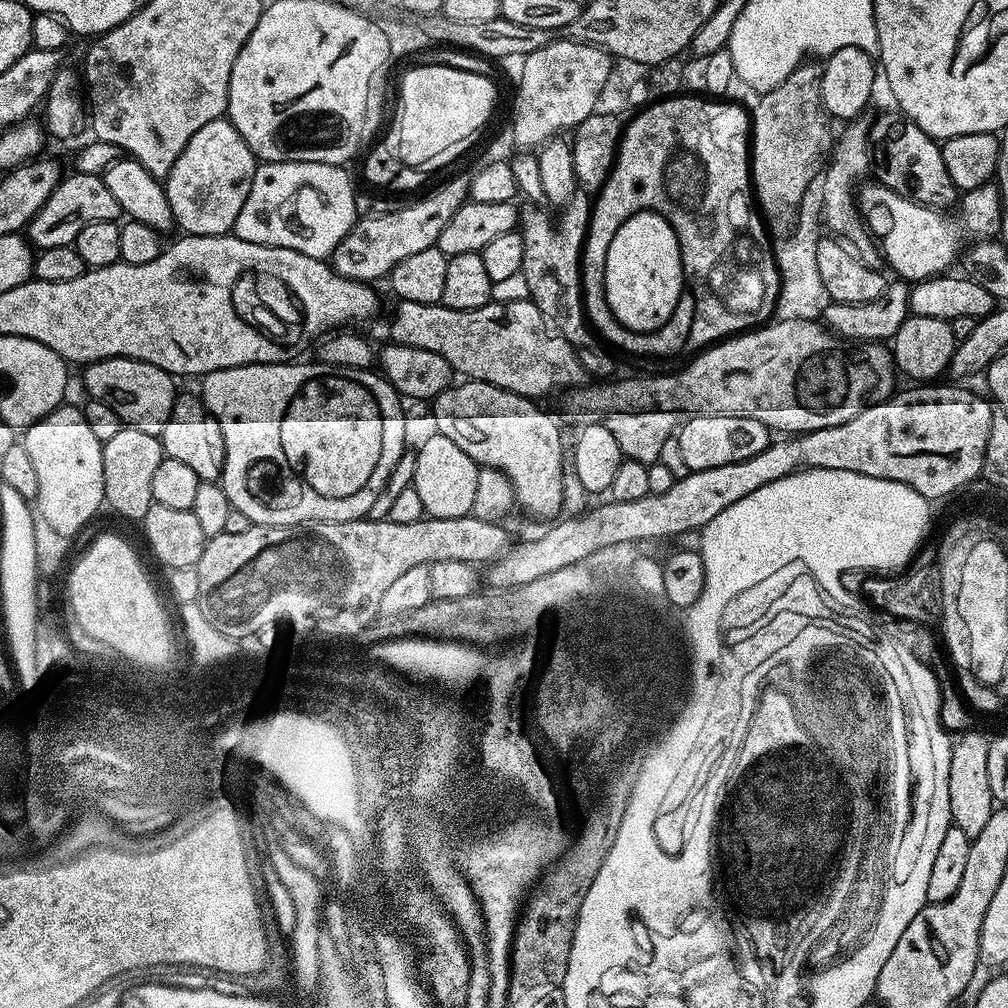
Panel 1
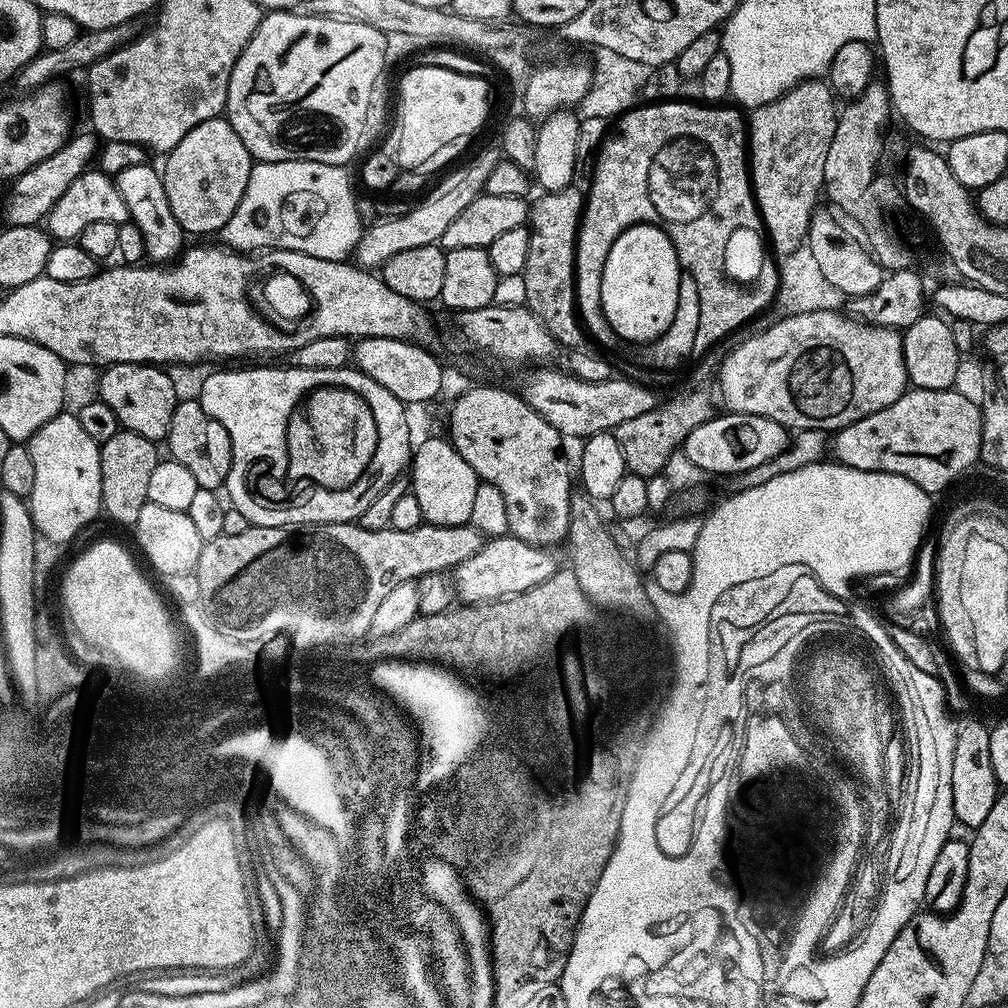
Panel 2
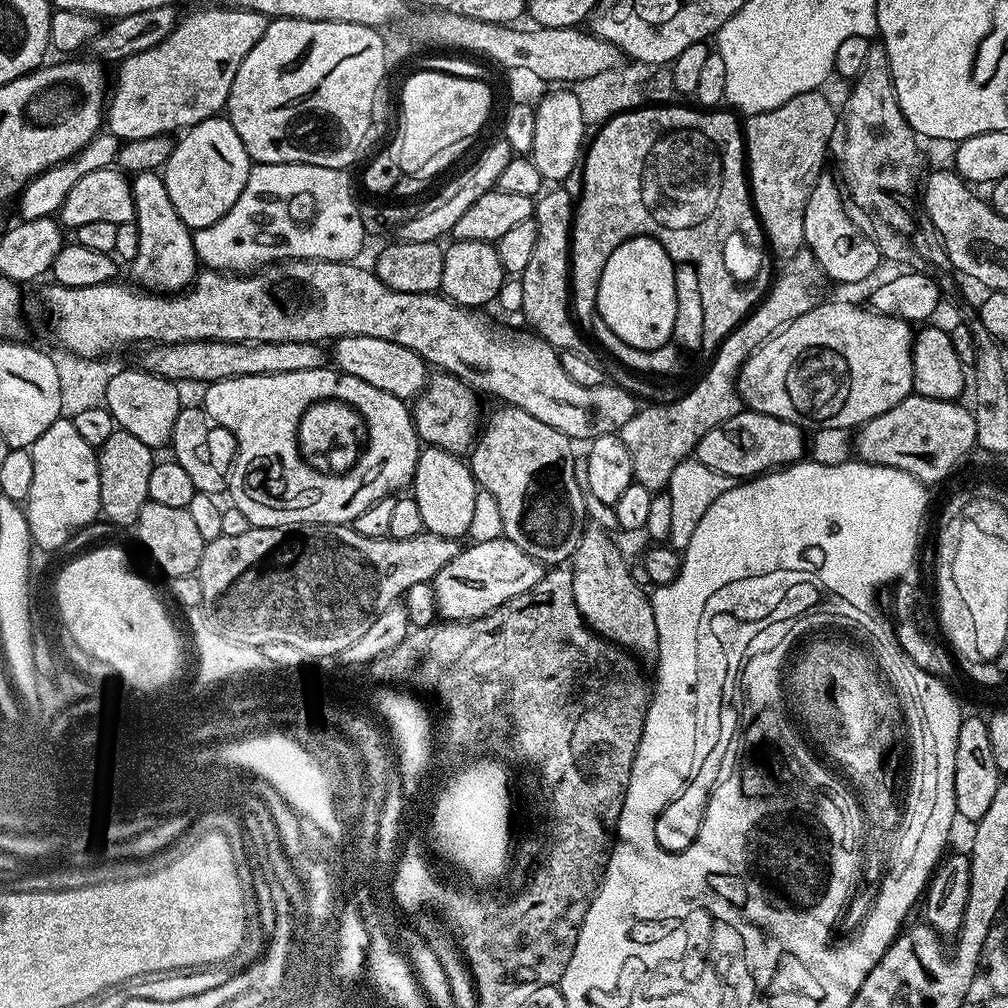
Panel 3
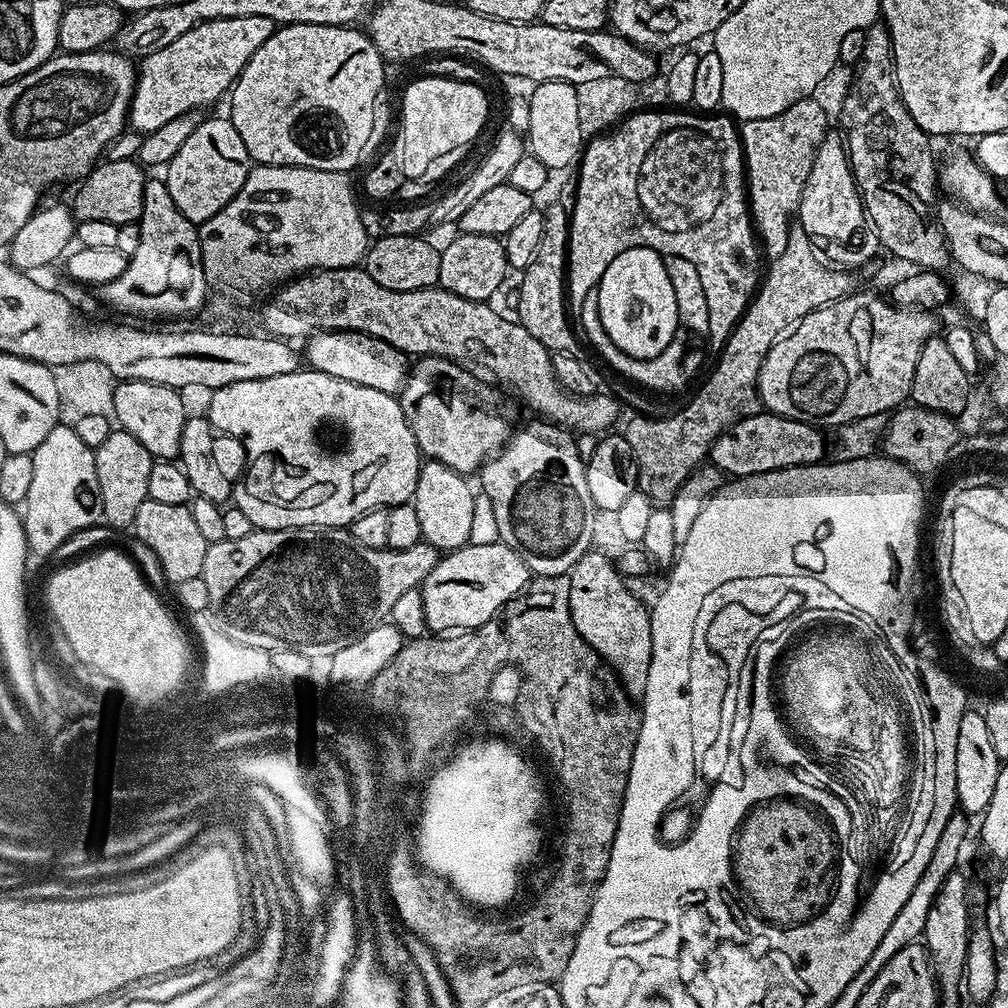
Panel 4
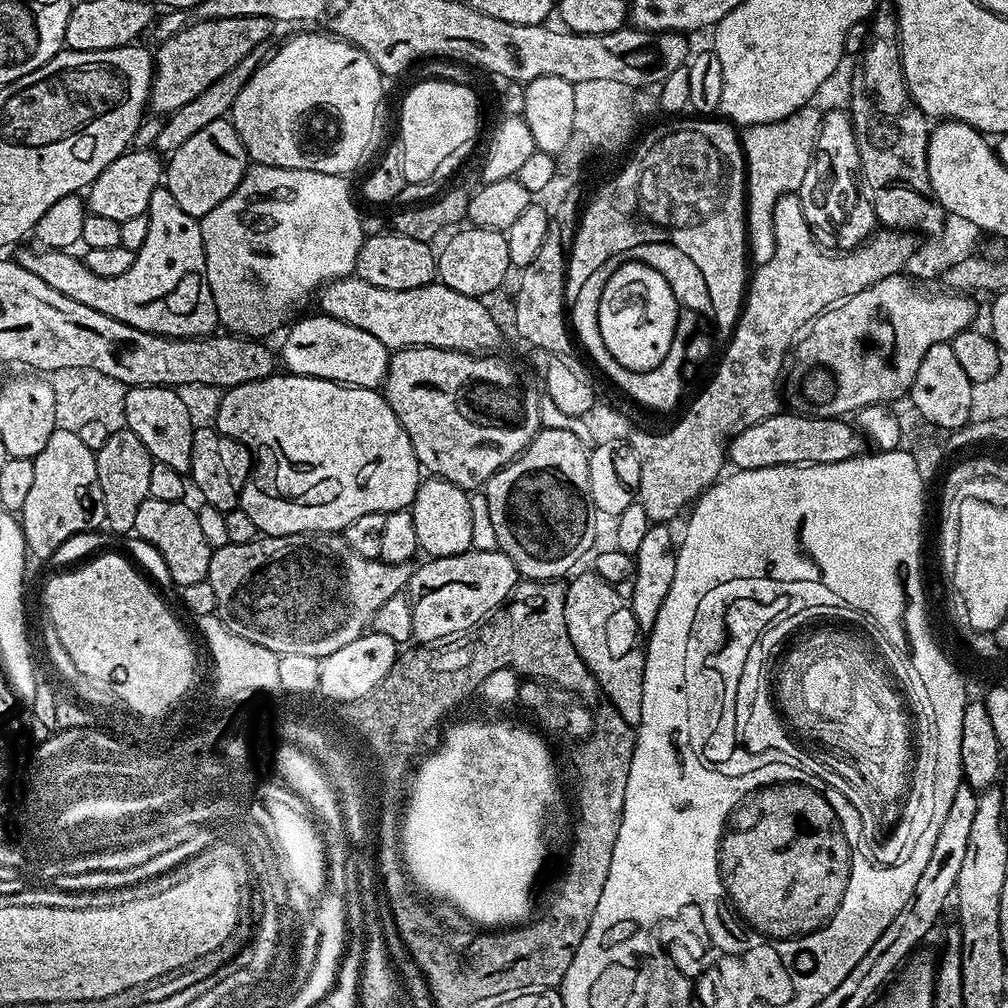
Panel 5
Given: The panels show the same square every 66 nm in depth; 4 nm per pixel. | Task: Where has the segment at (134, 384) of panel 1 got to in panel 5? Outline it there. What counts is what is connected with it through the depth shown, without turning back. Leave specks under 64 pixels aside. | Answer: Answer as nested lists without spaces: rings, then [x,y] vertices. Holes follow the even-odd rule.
[[[141,384],[127,389],[124,414],[127,431],[138,434],[142,446],[157,464],[171,466],[172,469],[187,473],[192,466],[192,434],[194,423],[188,413],[188,404],[172,386]]]

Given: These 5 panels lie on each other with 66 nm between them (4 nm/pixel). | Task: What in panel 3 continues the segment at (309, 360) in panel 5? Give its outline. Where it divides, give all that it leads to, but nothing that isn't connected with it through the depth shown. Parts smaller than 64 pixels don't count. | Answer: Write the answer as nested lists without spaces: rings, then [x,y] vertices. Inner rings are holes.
[[[341,336],[331,345],[330,356],[339,371],[356,376],[378,390],[386,390],[386,394],[394,394],[405,402],[415,401],[430,379],[429,365],[417,352],[398,346],[398,342],[386,342],[386,338]]]

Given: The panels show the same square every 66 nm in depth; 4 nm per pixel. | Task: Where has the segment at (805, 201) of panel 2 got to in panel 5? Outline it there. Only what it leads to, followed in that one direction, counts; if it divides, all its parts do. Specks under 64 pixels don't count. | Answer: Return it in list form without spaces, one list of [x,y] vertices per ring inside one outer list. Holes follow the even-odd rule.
[[[805,106],[781,120],[766,122],[765,124],[750,124],[743,129],[742,151],[746,165],[746,204],[748,200],[748,232],[746,228],[746,240],[748,236],[748,244],[752,247],[750,260],[751,263],[753,260],[753,265],[759,266],[770,262],[770,257],[774,254],[774,242],[776,239],[774,238],[773,208],[775,202],[788,193],[797,191],[802,178],[806,178],[806,170],[810,167],[810,158],[814,154],[814,142],[818,138],[820,117],[822,115],[821,109],[818,110],[812,107]],[[758,164],[782,164],[783,167],[778,172],[779,180],[758,180]]]

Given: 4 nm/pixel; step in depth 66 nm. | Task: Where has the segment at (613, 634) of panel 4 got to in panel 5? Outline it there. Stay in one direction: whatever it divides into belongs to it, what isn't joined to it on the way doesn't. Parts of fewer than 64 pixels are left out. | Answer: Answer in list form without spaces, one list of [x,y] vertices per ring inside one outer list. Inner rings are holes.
[[[592,570],[575,576],[567,581],[564,589],[564,613],[570,642],[580,651],[582,662],[592,672],[592,679],[600,683],[601,689],[607,689],[609,696],[619,705],[627,724],[639,725],[642,718],[642,682],[646,655],[645,649],[641,647],[642,642],[632,642],[633,646],[620,658],[606,658],[604,642],[596,642],[596,624],[604,624],[604,616],[598,616],[598,608],[606,608],[606,596],[610,594],[613,585],[608,584]]]

